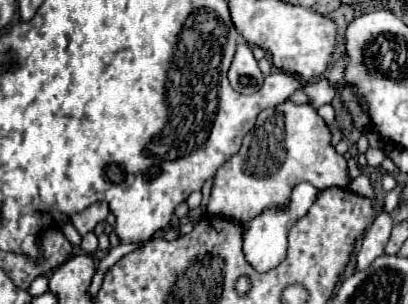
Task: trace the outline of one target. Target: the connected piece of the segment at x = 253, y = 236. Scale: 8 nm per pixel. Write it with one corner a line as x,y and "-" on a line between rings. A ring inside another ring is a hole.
300,182
290,196
290,202
282,208
268,208
262,214
258,214
256,218
252,218
250,222
242,224
244,230
244,256
250,262
250,266
256,272
268,272
272,268
276,268
284,256
286,256
286,246
288,246
288,232
294,226
294,222
298,222
298,218
304,218
310,210
310,206
314,204
318,196
318,190
308,184
308,182

